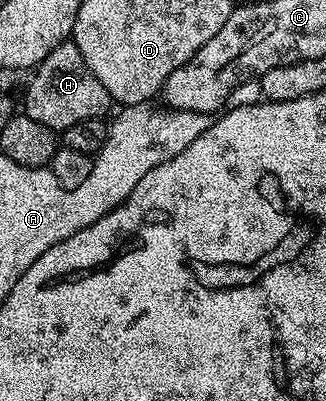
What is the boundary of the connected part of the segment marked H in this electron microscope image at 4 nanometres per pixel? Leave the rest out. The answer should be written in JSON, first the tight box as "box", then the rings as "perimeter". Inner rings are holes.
{"box":[24,41,112,133],"perimeter":[[[73,41],[56,45],[31,75],[34,76],[26,87],[24,114],[55,133],[66,131],[79,121],[102,119],[105,111],[112,107],[108,89],[104,89],[104,85],[96,81],[96,73],[84,65],[84,57],[80,57],[80,49],[76,49]]]}

